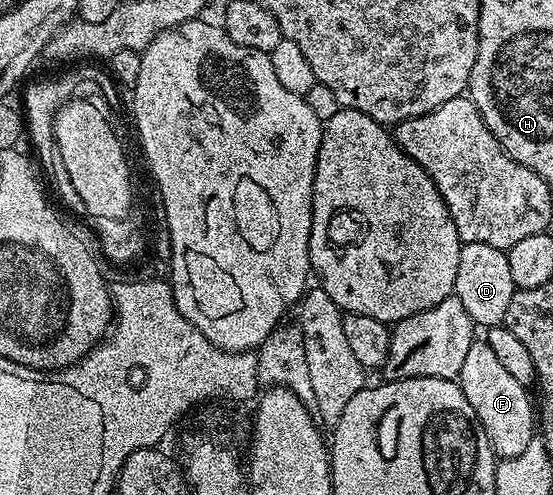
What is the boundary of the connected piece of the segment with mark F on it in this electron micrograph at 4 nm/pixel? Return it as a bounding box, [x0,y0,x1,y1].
[457,341,536,459]

